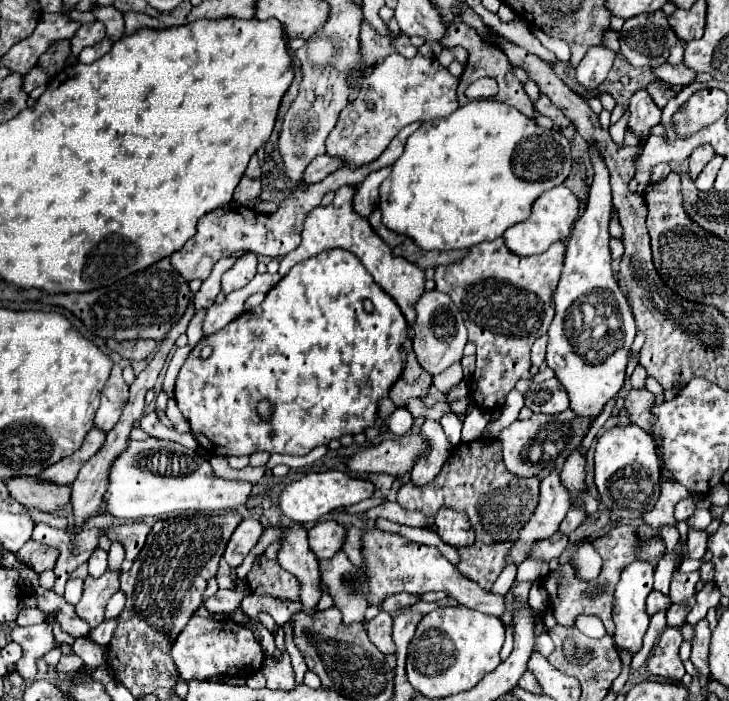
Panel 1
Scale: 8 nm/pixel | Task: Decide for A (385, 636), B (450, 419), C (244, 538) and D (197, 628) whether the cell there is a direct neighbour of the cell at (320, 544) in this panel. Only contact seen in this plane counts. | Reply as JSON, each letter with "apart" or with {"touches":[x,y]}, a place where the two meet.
{"A":"apart","B":"apart","C":"apart","D":"apart"}

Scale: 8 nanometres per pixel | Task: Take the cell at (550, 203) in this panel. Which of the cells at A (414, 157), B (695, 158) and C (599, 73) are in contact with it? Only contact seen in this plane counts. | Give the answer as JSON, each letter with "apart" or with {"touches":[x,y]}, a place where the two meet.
{"A":{"touches":[531,207]},"B":"apart","C":"apart"}

